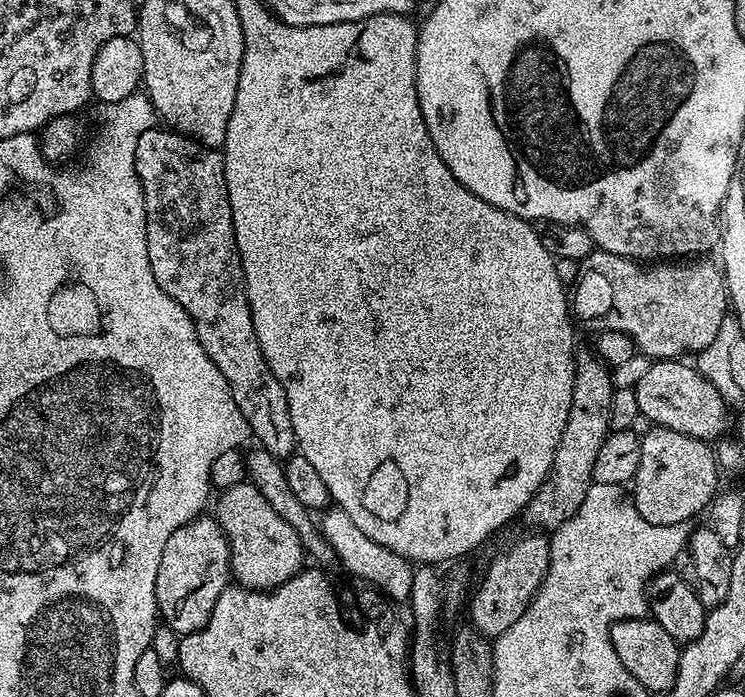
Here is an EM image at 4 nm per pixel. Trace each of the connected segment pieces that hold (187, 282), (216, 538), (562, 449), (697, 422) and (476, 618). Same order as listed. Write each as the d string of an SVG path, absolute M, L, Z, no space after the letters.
M153 126L138 138L134 162L140 188L144 191L146 250L154 282L158 282L160 289L170 294L170 298L174 298L174 302L182 306L184 315L194 322L196 337L198 342L202 342L202 350L206 350L208 363L213 364L217 372L222 374L234 402L238 402L238 410L242 410L242 418L246 418L249 423L255 443L281 458L293 455L297 451L296 435L290 422L286 390L282 390L282 382L274 378L262 354L262 346L258 346L258 338L254 334L254 318L234 238L234 222L226 190L223 155L217 149L205 148L175 130Z
M201 514L196 519L178 526L174 534L170 534L166 546L162 550L162 562L158 565L158 582L156 583L156 607L161 621L180 637L197 632L210 618L214 610L214 602L218 602L218 594L230 587L232 576L232 555L226 534L222 526L211 515Z
M581 351L576 357L574 398L570 402L566 430L562 430L562 442L558 442L550 474L522 513L522 520L533 524L536 530L555 530L578 514L578 506L582 506L582 498L586 498L586 490L590 490L594 483L594 458L598 458L598 450L602 450L602 442L612 428L610 406L617 389L612 385L608 365L599 356L588 352Z
M677 358L653 361L648 366L645 377L635 387L641 417L646 420L648 418L650 420L648 422L655 427L677 430L680 434L686 434L687 437L693 437L695 440L713 442L712 440L720 437L726 430L727 401L697 368L684 363L686 362Z
M532 534L536 536L524 536L521 540L513 542L509 548L504 548L492 560L492 565L484 572L476 593L471 593L472 620L471 627L476 628L484 636L495 638L506 634L522 614L530 606L540 589L540 583L544 581L544 575L548 573L550 562L550 550L548 549L549 537L544 534Z

